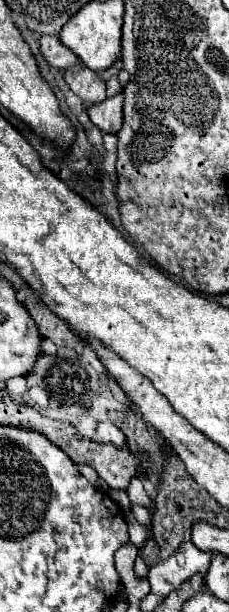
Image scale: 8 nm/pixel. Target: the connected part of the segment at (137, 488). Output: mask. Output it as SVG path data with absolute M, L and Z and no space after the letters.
M134 477L132 479L132 485L126 489L126 493L128 493L128 497L130 497L132 503L140 503L140 505L144 505L148 511L154 513L154 499L146 493L146 489L142 487L142 481L140 481L139 478Z

